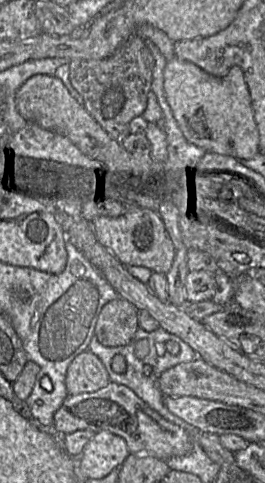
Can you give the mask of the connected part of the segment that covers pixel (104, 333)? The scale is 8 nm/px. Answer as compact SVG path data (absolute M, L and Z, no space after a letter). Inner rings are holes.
M117 298L104 305L99 313L94 337L103 346L125 346L133 339L139 310L125 299Z

